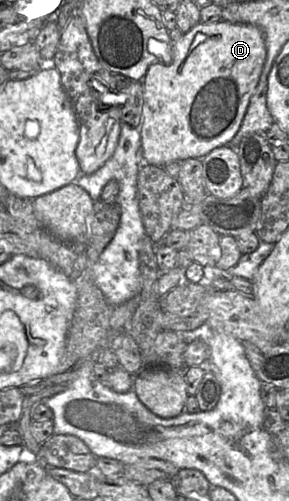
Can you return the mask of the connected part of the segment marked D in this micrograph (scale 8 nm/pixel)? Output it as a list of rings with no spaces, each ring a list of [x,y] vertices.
[[[224,20],[212,24],[199,22],[184,33],[174,43],[173,60],[169,64],[151,64],[143,78],[144,103],[139,128],[143,162],[164,166],[171,161],[202,159],[217,147],[230,146],[258,85],[266,54],[264,34],[259,27],[251,24]]]

